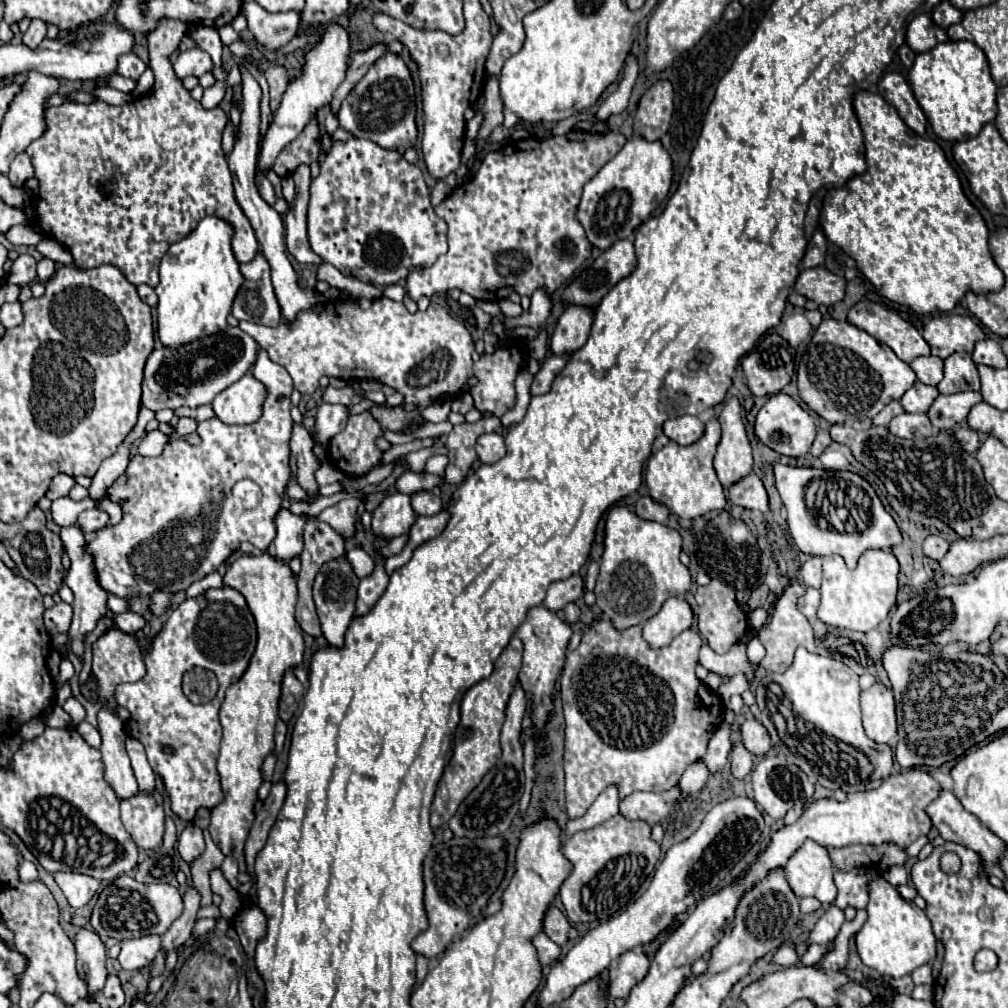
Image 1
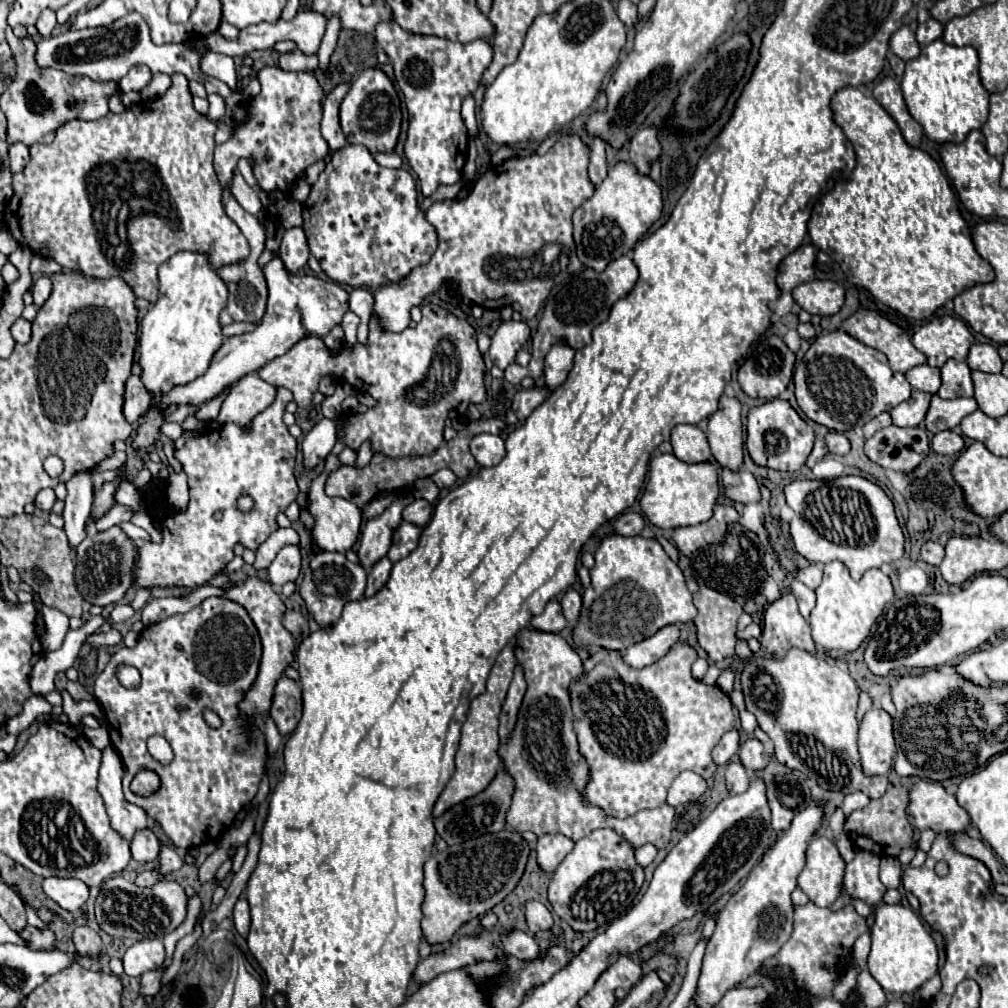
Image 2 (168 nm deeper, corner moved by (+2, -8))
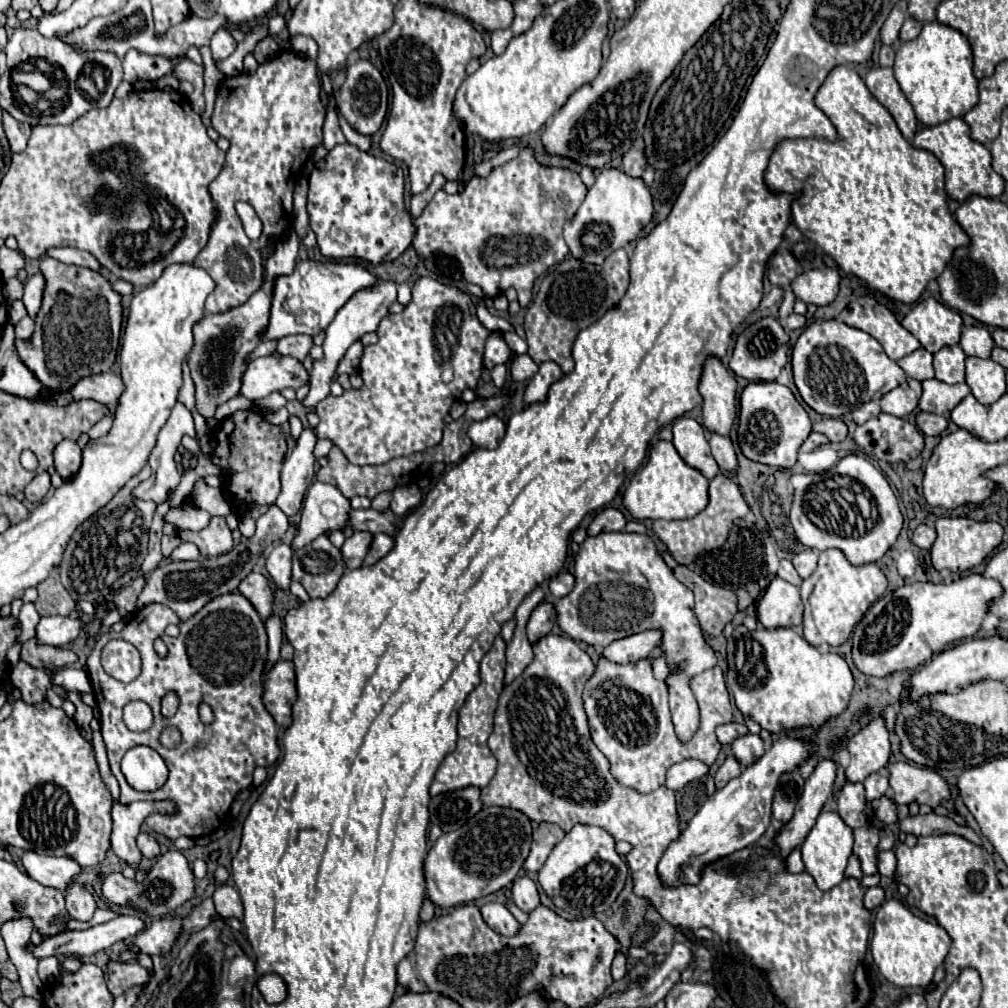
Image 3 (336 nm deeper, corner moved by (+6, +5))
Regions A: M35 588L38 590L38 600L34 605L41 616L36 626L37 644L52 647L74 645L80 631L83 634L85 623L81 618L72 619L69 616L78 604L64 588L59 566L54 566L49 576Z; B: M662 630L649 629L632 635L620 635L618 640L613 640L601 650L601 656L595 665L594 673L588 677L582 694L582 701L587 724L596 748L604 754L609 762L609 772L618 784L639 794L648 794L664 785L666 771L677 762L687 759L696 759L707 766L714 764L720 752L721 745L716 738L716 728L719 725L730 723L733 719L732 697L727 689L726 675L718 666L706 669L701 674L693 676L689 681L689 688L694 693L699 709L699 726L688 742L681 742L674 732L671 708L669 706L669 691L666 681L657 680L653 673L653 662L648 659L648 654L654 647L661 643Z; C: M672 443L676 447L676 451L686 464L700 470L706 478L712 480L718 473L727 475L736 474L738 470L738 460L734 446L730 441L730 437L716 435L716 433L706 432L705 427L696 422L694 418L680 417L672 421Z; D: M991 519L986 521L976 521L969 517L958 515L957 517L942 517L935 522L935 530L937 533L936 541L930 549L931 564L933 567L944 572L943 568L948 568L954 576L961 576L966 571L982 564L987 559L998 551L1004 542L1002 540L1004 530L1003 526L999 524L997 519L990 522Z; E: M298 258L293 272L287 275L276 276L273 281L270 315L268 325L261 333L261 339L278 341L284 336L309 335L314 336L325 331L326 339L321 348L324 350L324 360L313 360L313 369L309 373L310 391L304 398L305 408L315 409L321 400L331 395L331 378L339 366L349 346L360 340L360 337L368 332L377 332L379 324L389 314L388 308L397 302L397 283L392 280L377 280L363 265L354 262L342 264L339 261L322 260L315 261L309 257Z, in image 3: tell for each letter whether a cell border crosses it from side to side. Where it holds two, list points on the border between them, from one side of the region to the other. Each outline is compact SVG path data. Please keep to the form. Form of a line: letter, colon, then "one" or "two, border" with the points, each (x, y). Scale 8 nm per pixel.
A: two, border (68, 615), (52, 614), (41, 617)
B: two, border (601, 655), (603, 654), (610, 660), (618, 663), (633, 662), (642, 657), (647, 657)
C: two, border (708, 434), (710, 451), (721, 472)
D: one
E: two, border (377, 281), (357, 291), (335, 314), (325, 330)

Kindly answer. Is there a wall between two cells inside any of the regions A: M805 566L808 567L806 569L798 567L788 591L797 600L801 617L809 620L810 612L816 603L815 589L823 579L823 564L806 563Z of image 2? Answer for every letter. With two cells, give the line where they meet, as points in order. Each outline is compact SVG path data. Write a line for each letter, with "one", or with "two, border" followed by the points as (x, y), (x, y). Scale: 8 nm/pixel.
A: two, border (795, 575), (809, 588), (814, 590)

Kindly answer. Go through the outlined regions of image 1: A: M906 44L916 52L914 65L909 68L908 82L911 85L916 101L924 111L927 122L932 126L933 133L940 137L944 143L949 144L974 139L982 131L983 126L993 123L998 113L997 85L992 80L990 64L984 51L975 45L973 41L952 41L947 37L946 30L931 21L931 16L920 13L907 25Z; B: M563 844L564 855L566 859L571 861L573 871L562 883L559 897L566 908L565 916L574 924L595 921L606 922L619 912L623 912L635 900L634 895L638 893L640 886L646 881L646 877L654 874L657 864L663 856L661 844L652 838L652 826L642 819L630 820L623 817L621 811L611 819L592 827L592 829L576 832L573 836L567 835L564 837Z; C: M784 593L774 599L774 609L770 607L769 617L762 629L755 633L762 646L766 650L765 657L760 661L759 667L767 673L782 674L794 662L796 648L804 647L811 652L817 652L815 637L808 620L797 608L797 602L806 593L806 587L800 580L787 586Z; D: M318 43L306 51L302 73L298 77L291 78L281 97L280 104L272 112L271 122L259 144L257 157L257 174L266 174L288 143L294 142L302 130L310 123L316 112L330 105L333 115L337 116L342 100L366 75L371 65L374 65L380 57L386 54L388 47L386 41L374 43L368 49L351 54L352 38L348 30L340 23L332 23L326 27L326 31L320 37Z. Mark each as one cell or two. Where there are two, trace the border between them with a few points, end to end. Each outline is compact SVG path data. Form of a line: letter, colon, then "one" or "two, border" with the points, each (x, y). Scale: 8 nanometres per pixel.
A: two, border (949, 40), (940, 42), (932, 48), (917, 54)
B: one
C: one
D: two, border (352, 54), (343, 79), (332, 93), (330, 103)

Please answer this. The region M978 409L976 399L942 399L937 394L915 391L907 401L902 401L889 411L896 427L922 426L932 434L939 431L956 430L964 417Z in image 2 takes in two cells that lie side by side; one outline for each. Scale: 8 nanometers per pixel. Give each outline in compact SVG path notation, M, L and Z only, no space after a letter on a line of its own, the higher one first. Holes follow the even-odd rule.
M913 390L907 401L902 401L889 411L892 424L902 428L922 426L930 407L931 397L930 393Z
M932 394L930 407L922 427L932 434L939 431L956 430L964 417L978 409L976 399L959 397L959 399L942 399Z

